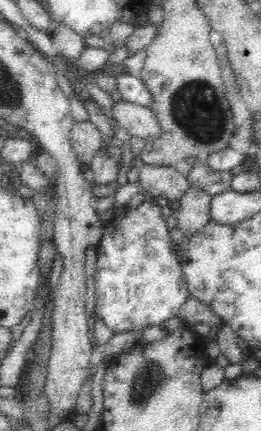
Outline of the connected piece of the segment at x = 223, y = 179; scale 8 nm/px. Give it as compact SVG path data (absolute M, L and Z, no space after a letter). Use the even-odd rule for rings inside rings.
M197 158L195 166L190 170L187 179L189 179L192 186L200 188L212 197L221 194L221 192L231 190L233 176L230 172L215 172L204 161Z

